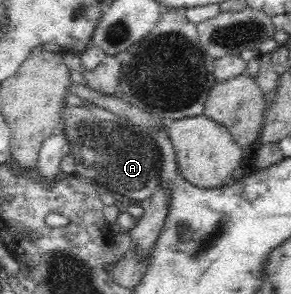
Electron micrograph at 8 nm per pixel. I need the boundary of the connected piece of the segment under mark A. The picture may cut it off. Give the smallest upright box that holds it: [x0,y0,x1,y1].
[62,106,162,202]

